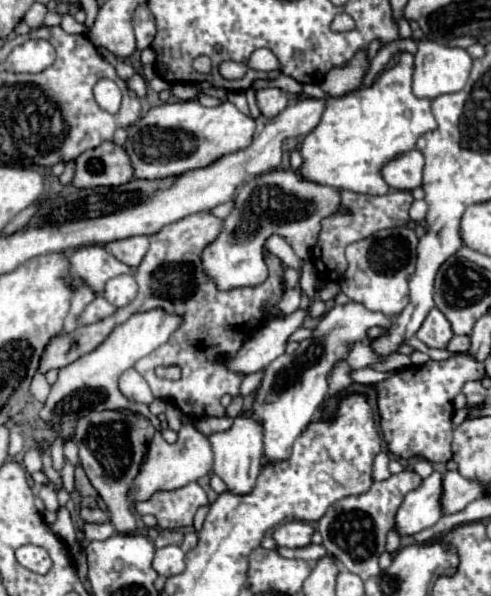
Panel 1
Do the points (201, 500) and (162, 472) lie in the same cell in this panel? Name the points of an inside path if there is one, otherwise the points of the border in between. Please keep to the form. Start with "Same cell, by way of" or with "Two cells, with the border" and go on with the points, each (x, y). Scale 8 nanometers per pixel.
Two cells, with the border (132, 504), (150, 501), (154, 494), (173, 492), (178, 490), (178, 488), (183, 488), (186, 484), (190, 484), (190, 482), (200, 482)

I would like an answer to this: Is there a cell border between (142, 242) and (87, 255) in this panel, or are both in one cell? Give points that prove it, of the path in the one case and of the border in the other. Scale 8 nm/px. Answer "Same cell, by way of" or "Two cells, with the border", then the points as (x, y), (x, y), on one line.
Two cells, with the border (104, 245), (104, 248), (114, 255), (114, 258), (136, 269)

